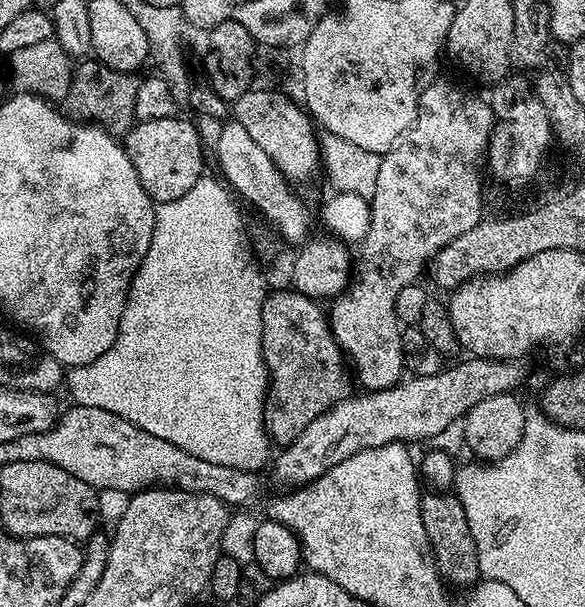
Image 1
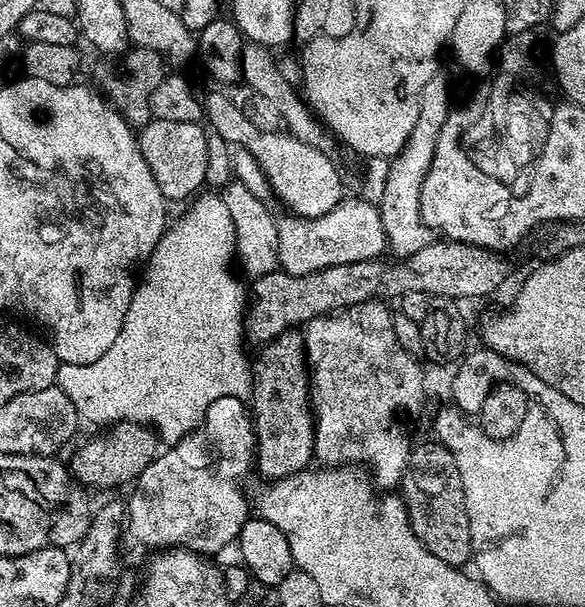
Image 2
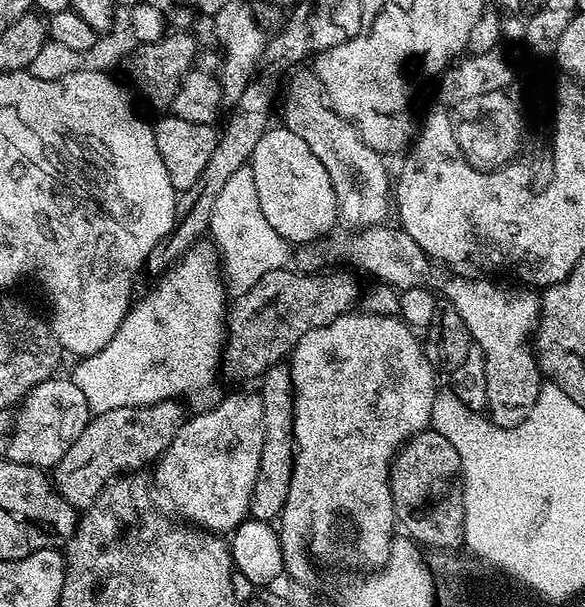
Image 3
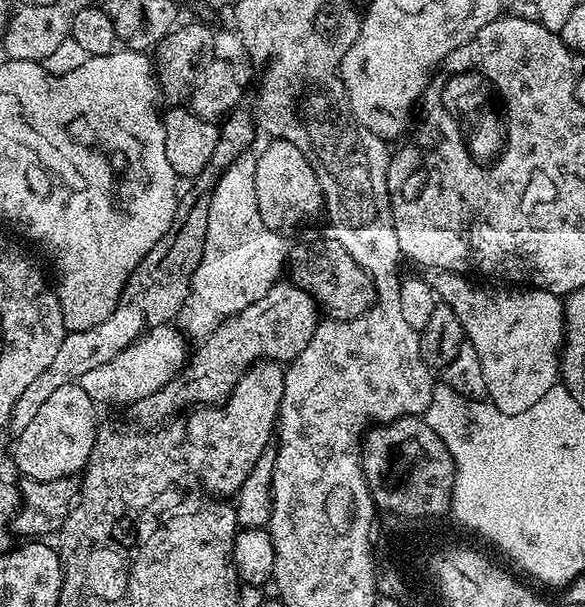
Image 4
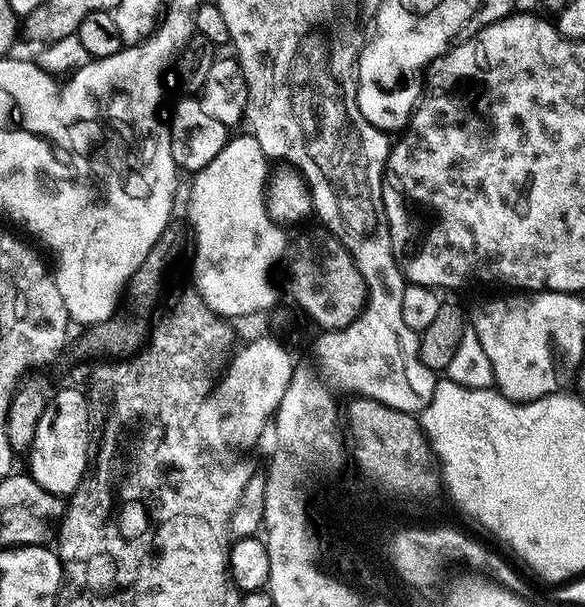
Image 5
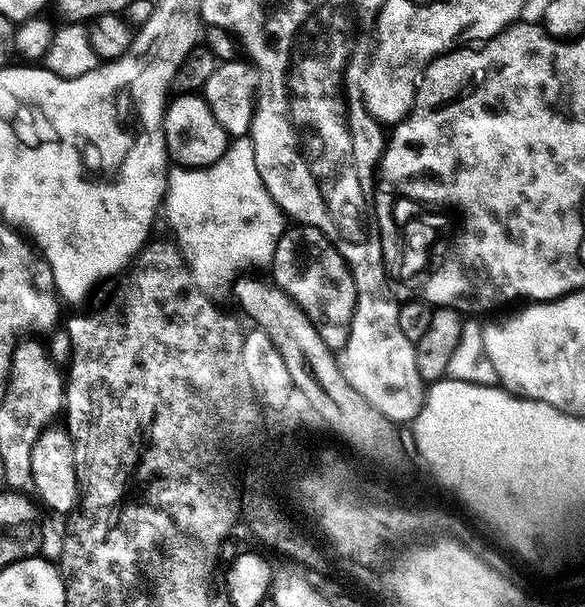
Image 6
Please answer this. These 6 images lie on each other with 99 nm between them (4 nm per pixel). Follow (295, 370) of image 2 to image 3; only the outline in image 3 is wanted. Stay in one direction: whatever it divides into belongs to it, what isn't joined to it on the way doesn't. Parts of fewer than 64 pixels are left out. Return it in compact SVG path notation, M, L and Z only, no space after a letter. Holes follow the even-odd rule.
M283 363L268 368L259 377L258 391L262 398L262 462L258 462L258 478L254 478L248 516L253 520L272 522L284 509L286 494L290 490L292 459L296 457L296 444L292 440L296 394L292 391L291 371Z

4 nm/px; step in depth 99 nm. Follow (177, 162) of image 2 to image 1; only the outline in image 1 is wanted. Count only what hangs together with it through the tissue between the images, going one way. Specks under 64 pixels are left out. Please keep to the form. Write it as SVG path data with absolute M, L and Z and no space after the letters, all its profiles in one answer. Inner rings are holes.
M177 114L170 118L133 123L132 129L122 138L124 152L134 170L138 170L138 182L142 182L146 194L150 194L157 205L182 198L182 194L186 194L186 190L190 190L190 186L194 186L194 182L198 182L205 171L200 132L182 116Z

